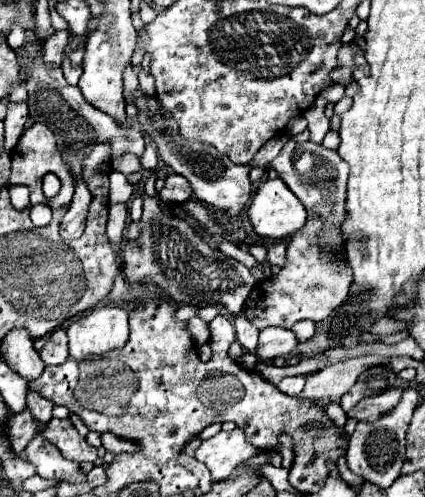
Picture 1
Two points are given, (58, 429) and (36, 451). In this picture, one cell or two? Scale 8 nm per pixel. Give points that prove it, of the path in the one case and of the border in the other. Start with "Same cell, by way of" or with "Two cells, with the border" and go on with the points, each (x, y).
Two cells, with the border (42, 435), (42, 437), (46, 438), (46, 441), (53, 442), (67, 460), (79, 463)

